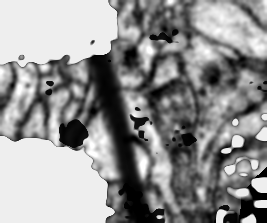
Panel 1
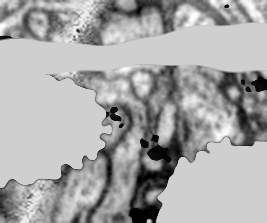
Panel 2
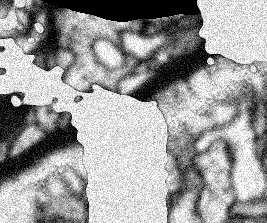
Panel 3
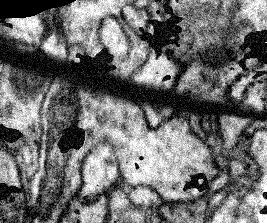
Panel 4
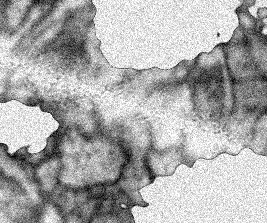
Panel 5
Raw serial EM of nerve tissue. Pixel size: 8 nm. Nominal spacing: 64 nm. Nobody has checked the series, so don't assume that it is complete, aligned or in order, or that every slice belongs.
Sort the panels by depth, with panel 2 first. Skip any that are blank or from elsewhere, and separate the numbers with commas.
2, 5, 1, 4, 3

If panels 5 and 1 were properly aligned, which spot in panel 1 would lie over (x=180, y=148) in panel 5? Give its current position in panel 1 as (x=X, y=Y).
(x=146, y=172)

